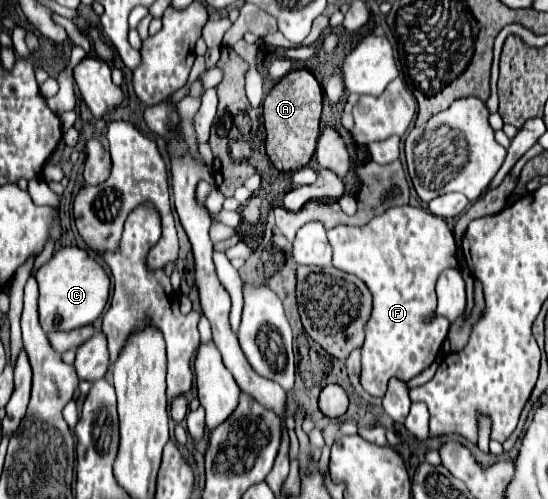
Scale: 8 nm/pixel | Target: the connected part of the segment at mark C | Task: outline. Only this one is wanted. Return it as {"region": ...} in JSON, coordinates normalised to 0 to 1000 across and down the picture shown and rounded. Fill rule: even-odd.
{"region":[[[111,495],[64,547],[71,571],[71,647],[82,667],[130,663],[166,651],[192,619],[199,599],[199,555],[188,535],[144,495]]]}

